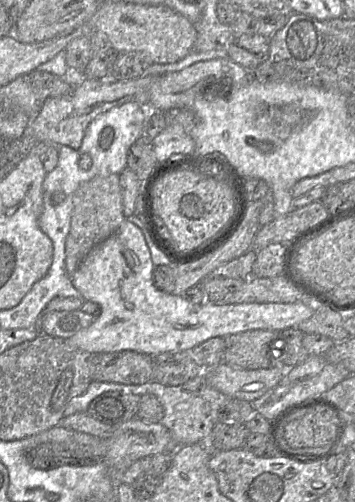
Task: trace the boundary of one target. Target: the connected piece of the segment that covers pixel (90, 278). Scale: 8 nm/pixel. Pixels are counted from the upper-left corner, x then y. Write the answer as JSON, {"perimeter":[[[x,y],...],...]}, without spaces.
{"perimeter":[[[126,218],[111,236],[90,251],[71,276],[73,286],[81,293],[83,299],[97,303],[101,307],[101,312],[89,327],[65,339],[66,344],[93,354],[130,350],[156,356],[162,353],[188,352],[215,337],[225,338],[251,330],[282,333],[287,329],[297,328],[314,314],[315,304],[323,306],[308,299],[295,303],[192,304],[182,295],[159,290],[153,283],[153,270],[150,249],[142,230]]]}

